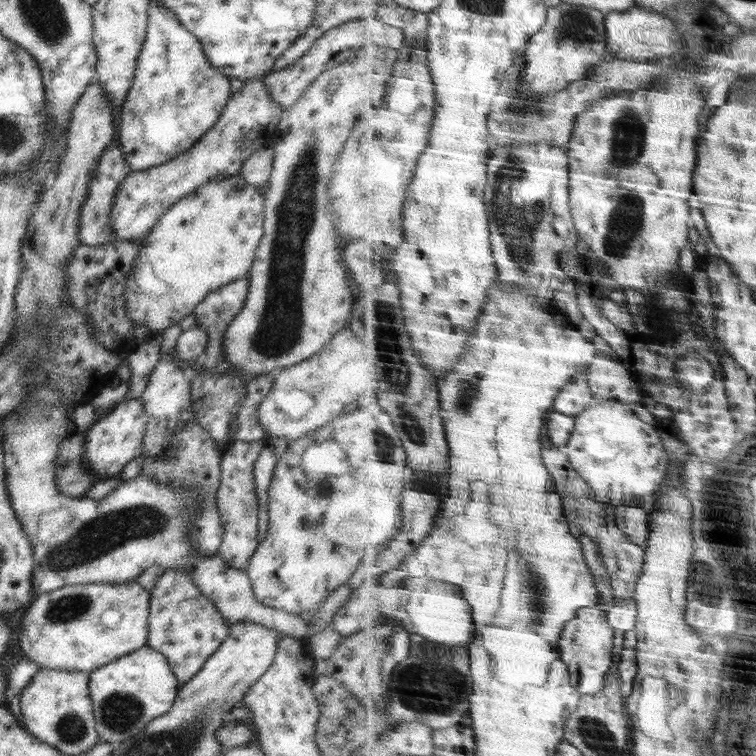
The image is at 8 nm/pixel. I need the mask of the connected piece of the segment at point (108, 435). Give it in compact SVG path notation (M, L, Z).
M123 400L108 412L99 414L97 422L84 432L86 460L97 480L119 476L121 470L142 450L146 431L146 413L140 400Z

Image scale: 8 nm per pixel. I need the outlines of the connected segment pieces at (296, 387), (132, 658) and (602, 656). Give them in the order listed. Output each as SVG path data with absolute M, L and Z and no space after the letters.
M344 326L334 333L332 340L318 354L279 370L272 383L272 390L258 406L258 423L264 427L266 437L276 437L289 444L359 405L360 396L376 396L380 390L378 356L380 348L376 342L360 342Z
M148 645L103 664L87 675L96 732L113 745L142 732L153 718L168 712L177 697L179 680L166 657Z
M598 606L584 608L582 612L578 612L578 618L574 618L566 626L566 632L563 632L564 636L561 642L562 658L569 666L573 685L583 695L598 694L606 688L607 676L614 664L612 654L615 650L617 631L617 628L608 622L608 612L600 610Z

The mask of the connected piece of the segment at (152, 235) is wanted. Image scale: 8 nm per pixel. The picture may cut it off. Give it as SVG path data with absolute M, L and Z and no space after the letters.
M238 172L235 175L229 176L227 179L202 185L196 188L196 190L193 190L193 192L190 192L189 195L183 196L178 202L171 204L170 208L167 208L167 211L153 224L153 227L145 235L143 247L139 250L138 256L135 258L133 267L131 268L133 271L127 276L125 289L122 293L123 299L125 300L125 314L127 314L127 318L133 320L135 324L143 324L148 332L146 337L150 337L151 335L157 334L157 332L163 332L163 330L174 324L180 323L185 316L192 315L193 310L210 292L236 279L247 277L254 262L256 251L259 248L260 239L264 233L264 201L263 189L246 184L244 177Z

